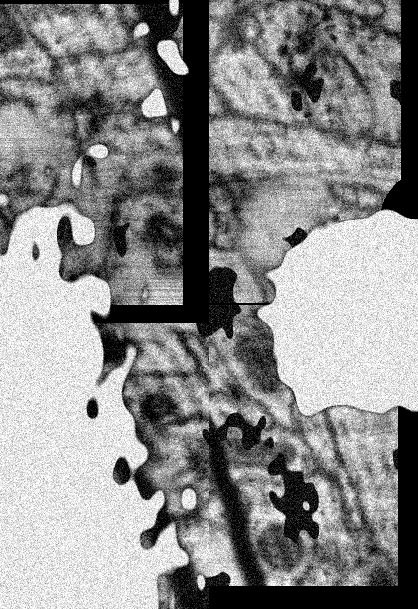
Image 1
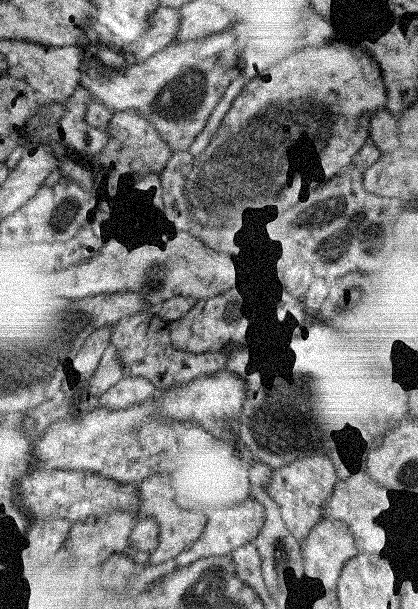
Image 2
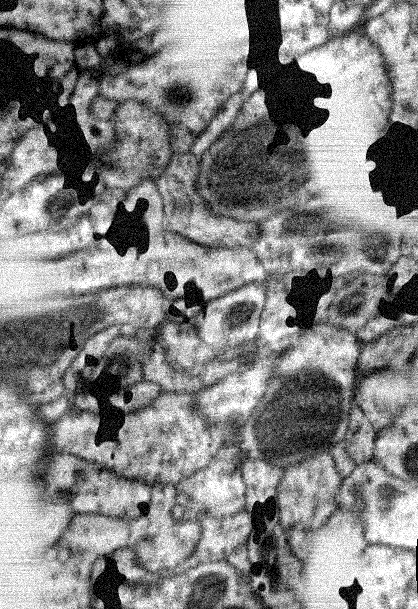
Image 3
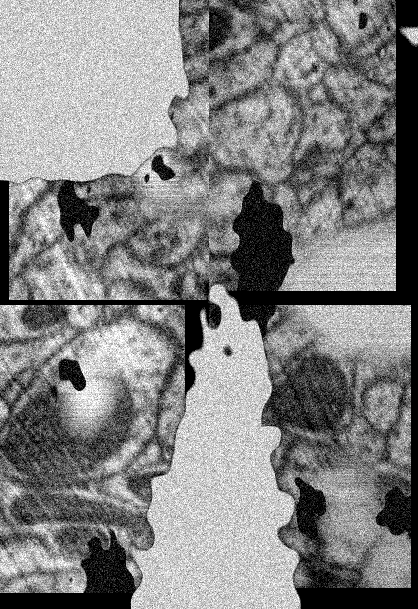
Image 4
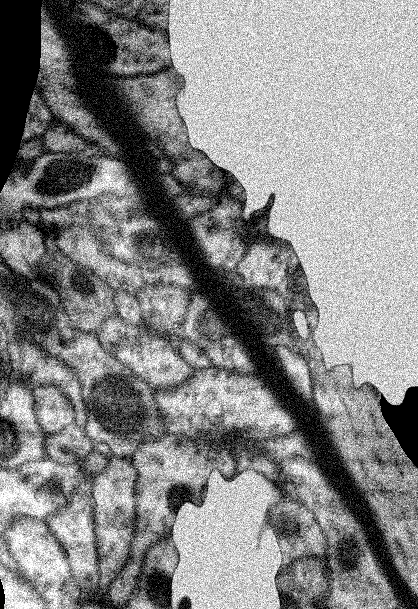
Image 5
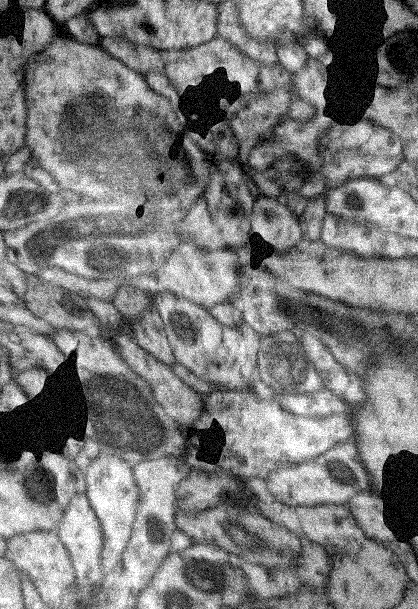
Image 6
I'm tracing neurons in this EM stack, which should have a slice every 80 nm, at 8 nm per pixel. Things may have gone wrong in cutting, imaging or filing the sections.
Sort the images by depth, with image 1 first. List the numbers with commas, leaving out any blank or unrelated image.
1, 5, 4, 6, 3, 2

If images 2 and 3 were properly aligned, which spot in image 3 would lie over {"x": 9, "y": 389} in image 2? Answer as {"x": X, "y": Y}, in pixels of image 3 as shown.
{"x": 13, "y": 378}

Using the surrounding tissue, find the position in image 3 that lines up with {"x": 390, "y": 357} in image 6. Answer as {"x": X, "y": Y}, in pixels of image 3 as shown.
{"x": 17, "y": 356}

